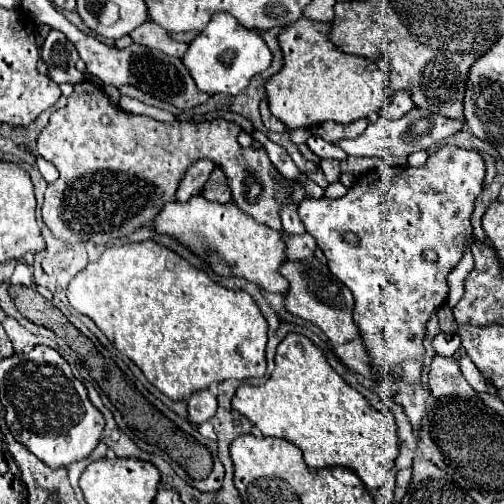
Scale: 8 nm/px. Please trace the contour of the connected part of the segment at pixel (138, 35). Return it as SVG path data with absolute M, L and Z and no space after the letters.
M151 20L143 22L141 26L137 26L129 36L137 44L143 44L143 46L149 46L149 48L157 48L157 50L161 50L161 52L165 52L169 56L175 56L175 58L181 58L187 52L187 44L171 40L169 34L163 28L155 26L155 22L151 22Z

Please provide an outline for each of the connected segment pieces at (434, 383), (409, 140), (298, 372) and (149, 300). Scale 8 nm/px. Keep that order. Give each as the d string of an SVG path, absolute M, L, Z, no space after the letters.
M435 356L431 362L429 370L429 388L435 398L441 396L477 396L475 390L469 386L469 382L463 378L459 370L459 360L445 358L445 356Z
M413 108L409 114L405 114L399 120L389 120L379 116L375 122L367 126L367 130L357 136L357 138L343 138L337 142L339 148L343 148L349 156L377 156L377 158L387 158L387 156L409 156L417 150L429 150L433 144L439 144L451 134L457 134L463 128L463 122L451 122L449 118L437 116L437 114L427 114L423 110Z
M287 334L281 340L281 344L277 346L275 368L271 378L261 386L241 386L235 392L231 406L237 412L241 412L245 418L249 418L265 436L275 436L293 442L303 452L309 468L313 470L325 466L351 468L363 480L367 490L377 490L379 486L383 486L399 454L397 424L393 414L369 406L367 400L349 384L345 384L343 378L327 364L323 352L309 338L301 334Z
M151 240L107 248L95 264L87 264L87 268L69 282L67 298L77 312L89 316L97 328L111 338L113 346L131 358L145 378L171 400L183 400L203 390L187 400L187 420L191 424L203 424L213 418L217 402L215 396L205 390L213 382L261 378L265 374L267 322L253 298L247 292L233 292L215 284L205 272L189 266L189 262L175 252Z

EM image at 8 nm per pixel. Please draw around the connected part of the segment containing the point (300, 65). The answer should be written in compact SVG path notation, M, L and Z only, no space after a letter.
M299 18L299 22L293 22L277 36L283 52L283 66L265 82L265 90L271 114L285 122L287 128L311 128L329 120L349 124L357 118L377 116L385 106L387 92L383 88L387 66L377 64L373 70L363 68L369 60L339 50L331 42L329 32L331 22Z

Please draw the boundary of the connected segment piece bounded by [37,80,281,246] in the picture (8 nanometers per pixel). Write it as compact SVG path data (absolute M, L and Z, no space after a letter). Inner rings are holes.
M93 82L75 84L73 94L65 108L51 114L49 124L37 138L37 152L47 162L51 162L59 170L57 182L49 184L45 190L45 202L41 208L43 222L53 232L55 238L65 242L93 242L93 244L111 244L117 238L129 236L141 226L151 224L151 218L161 210L161 206L169 200L175 200L175 190L179 186L179 178L183 170L191 166L191 162L199 158L213 160L227 176L227 184L233 192L233 202L249 214L255 222L265 224L273 230L281 228L279 220L279 202L273 198L277 168L271 164L267 152L243 148L237 144L237 134L241 126L237 122L229 122L225 118L217 118L213 122L175 122L163 124L149 116L125 114L119 112L101 86Z

